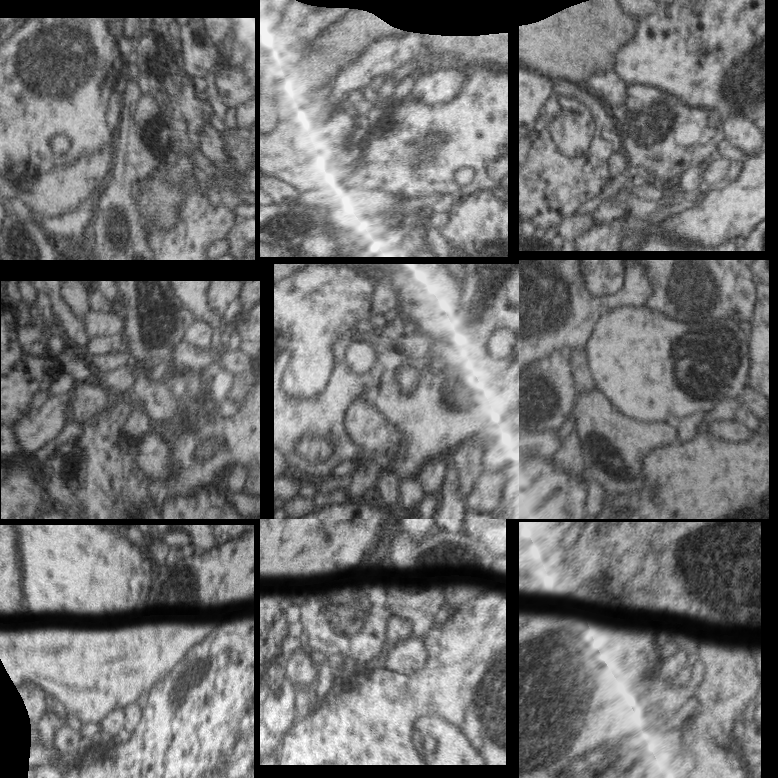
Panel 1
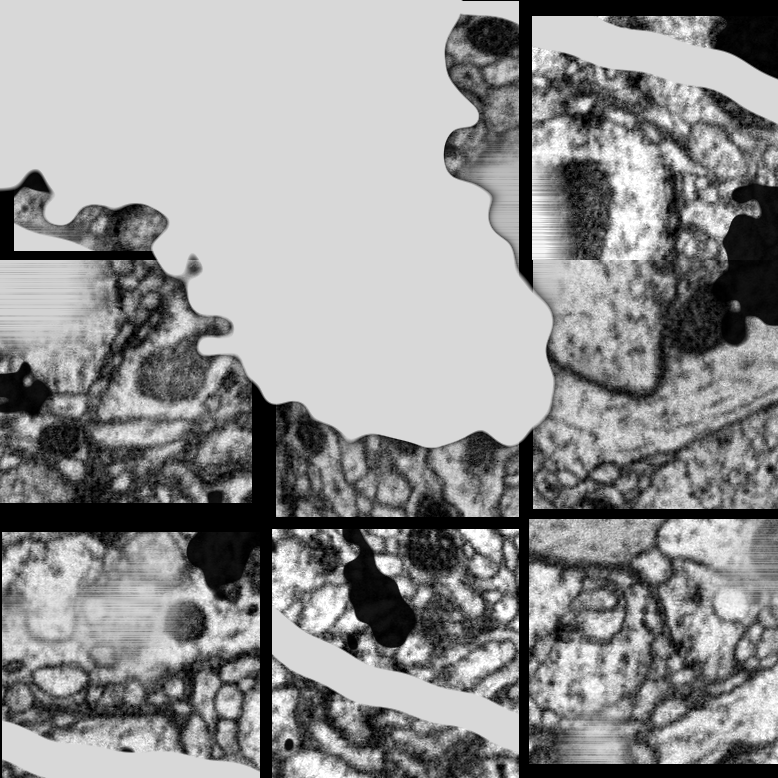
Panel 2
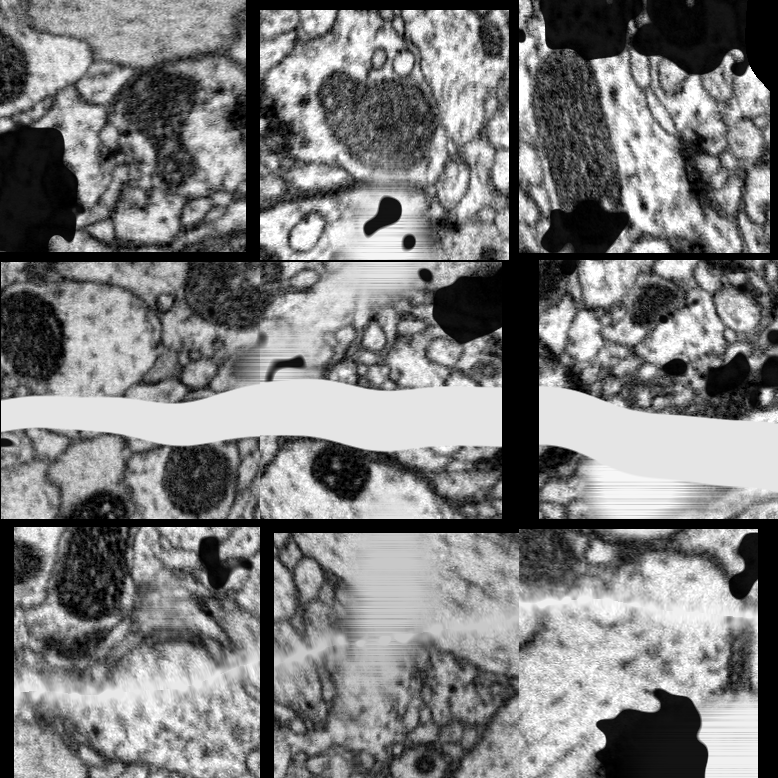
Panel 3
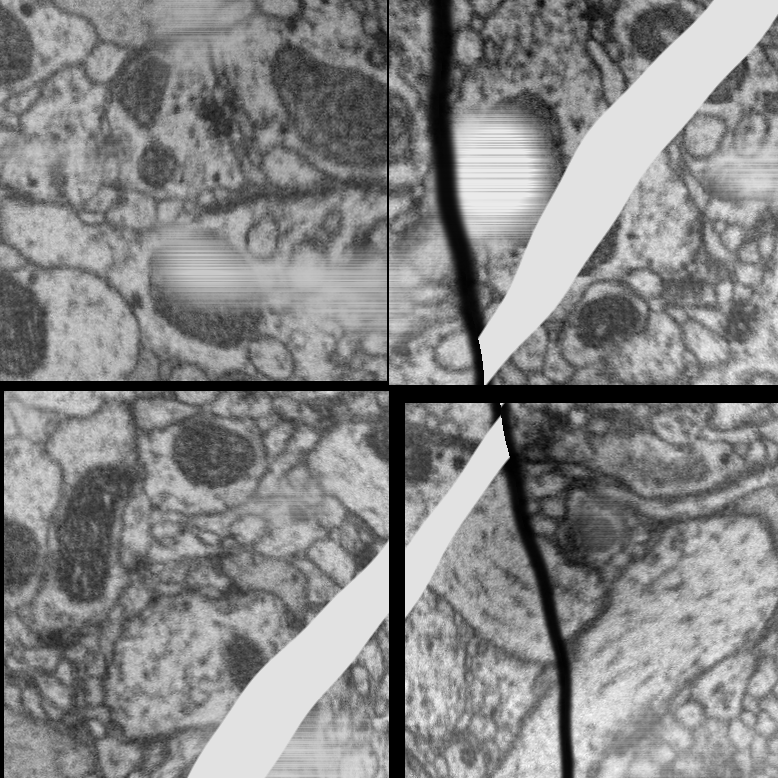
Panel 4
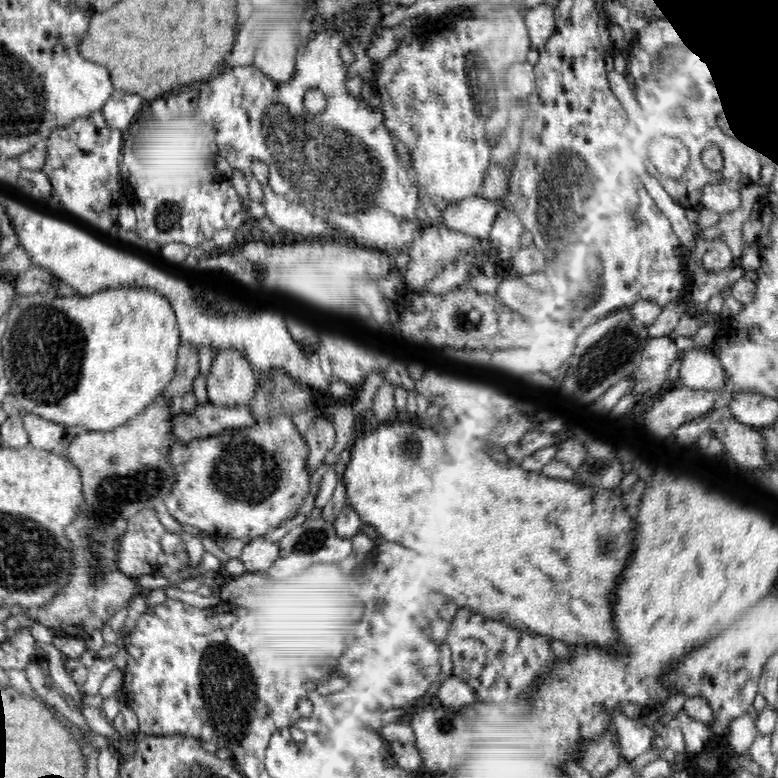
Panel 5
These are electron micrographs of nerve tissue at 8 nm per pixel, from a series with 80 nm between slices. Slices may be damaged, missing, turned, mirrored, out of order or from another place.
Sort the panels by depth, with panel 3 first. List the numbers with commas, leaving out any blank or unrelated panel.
3, 4, 5, 2, 1

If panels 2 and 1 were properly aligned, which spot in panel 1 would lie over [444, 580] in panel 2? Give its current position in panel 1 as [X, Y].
[169, 367]

